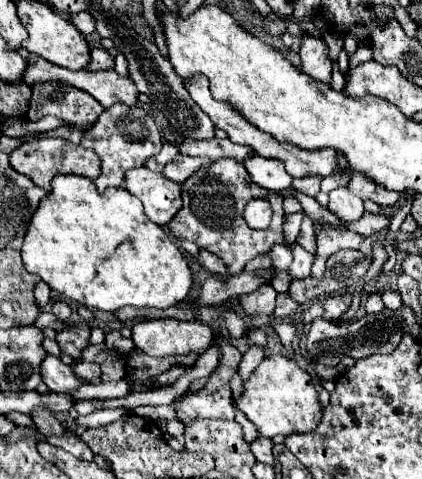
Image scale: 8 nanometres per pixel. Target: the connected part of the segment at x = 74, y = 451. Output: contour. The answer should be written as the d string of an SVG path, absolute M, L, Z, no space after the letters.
M66 434L64 438L60 438L60 436L46 436L44 438L48 444L52 444L52 446L58 446L58 448L64 448L66 452L70 452L72 456L76 456L76 458L82 458L82 460L86 460L86 462L94 462L94 454L92 454L92 450L88 450L88 446L80 440L80 436L76 436L76 434Z

